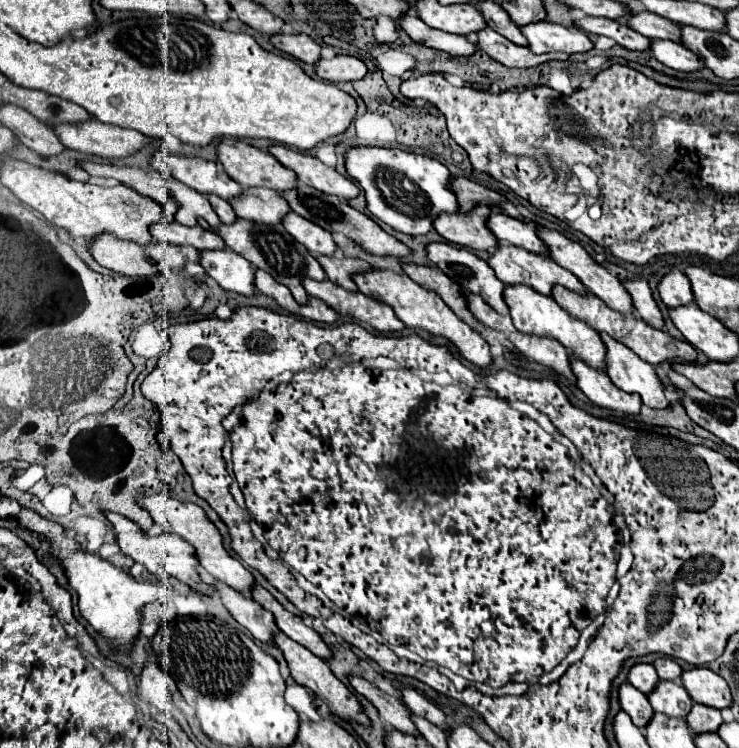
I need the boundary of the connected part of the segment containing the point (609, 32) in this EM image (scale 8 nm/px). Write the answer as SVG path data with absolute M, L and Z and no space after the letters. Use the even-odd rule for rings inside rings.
M584 16L574 22L580 30L590 34L602 34L612 38L616 44L630 48L630 50L648 50L650 40L636 30L630 30L630 26L622 20L610 20L610 18L596 18L596 16Z

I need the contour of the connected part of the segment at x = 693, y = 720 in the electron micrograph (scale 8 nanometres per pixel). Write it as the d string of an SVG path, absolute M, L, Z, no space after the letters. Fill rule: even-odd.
M694 704L688 714L688 724L692 732L716 732L718 726L722 724L722 714L718 708Z

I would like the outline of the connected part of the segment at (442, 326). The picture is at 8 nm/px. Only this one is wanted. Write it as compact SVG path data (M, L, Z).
M370 270L366 274L358 274L354 276L354 282L358 286L358 290L378 302L388 304L394 314L408 326L414 330L424 330L432 336L442 336L446 338L458 352L462 358L466 358L468 362L472 362L478 368L488 368L492 364L492 354L490 354L490 346L488 342L474 330L470 330L444 302L442 298L438 298L438 294L424 290L422 286L418 286L414 280L410 280L406 274L396 274L390 270Z

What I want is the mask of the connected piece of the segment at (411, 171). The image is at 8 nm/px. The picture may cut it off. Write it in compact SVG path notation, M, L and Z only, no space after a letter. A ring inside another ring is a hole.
M354 148L346 154L346 170L364 190L368 210L398 232L410 236L428 234L440 214L460 212L458 198L450 188L450 170L430 156L388 148Z

